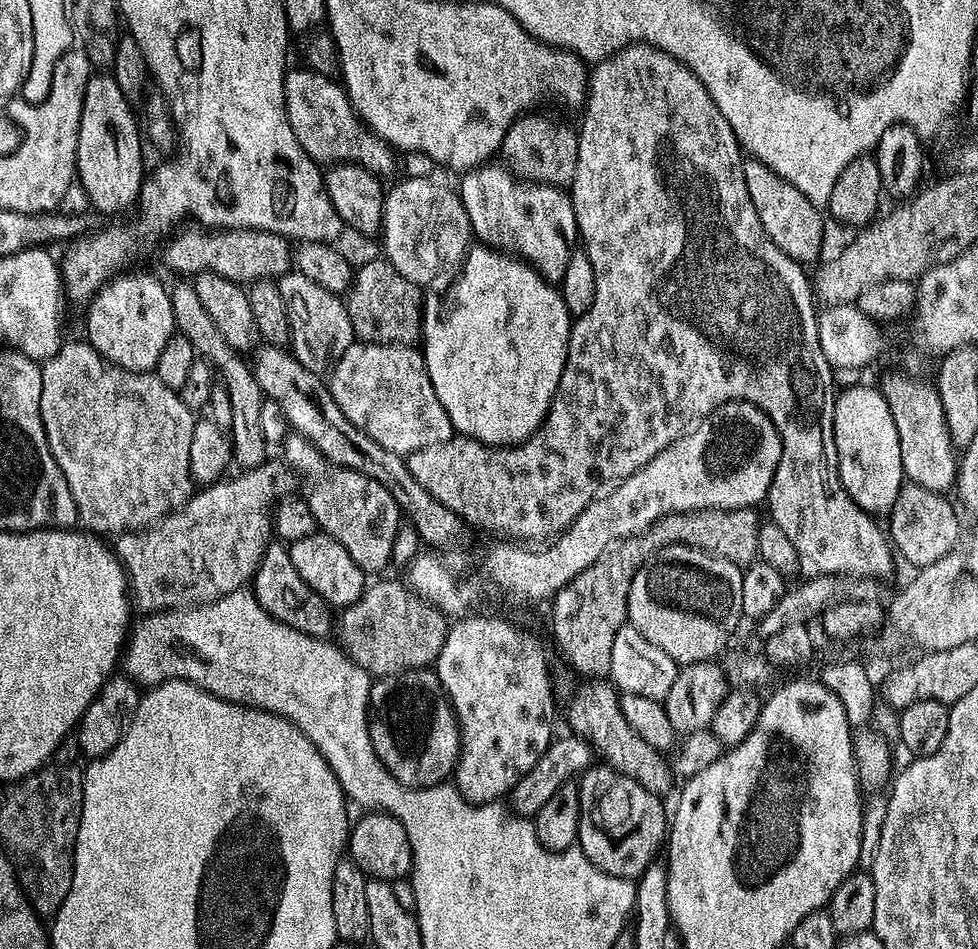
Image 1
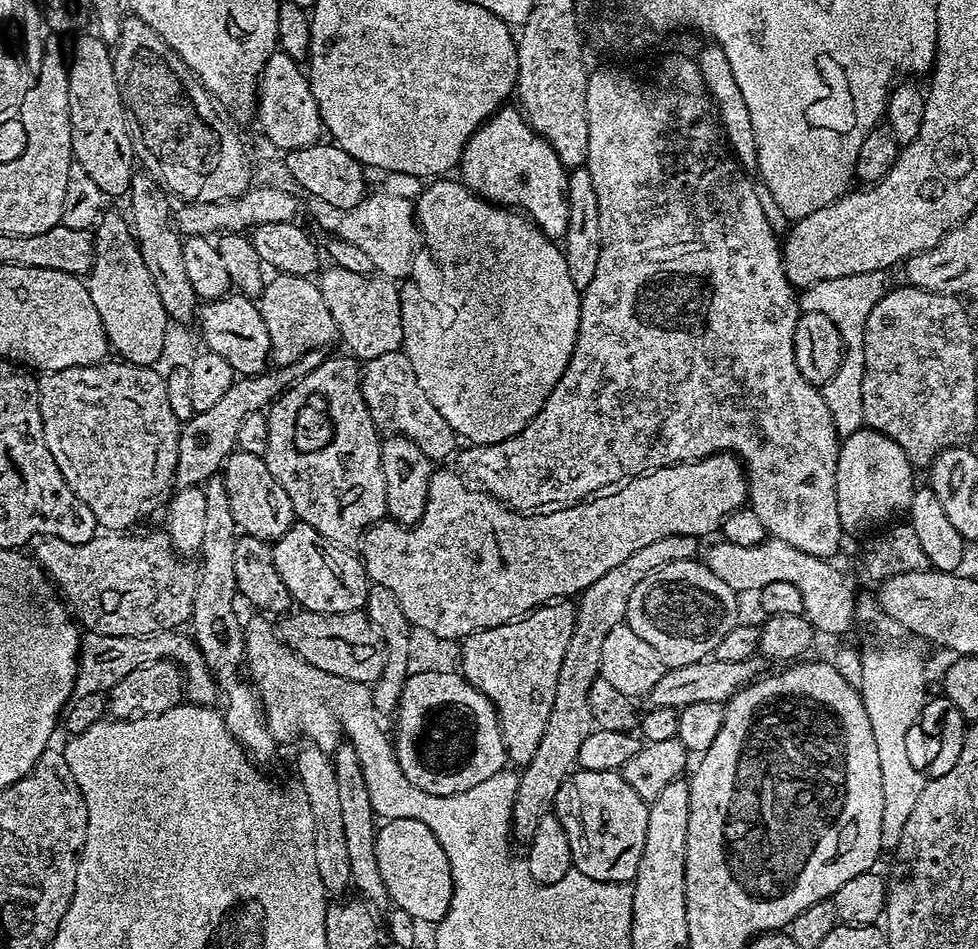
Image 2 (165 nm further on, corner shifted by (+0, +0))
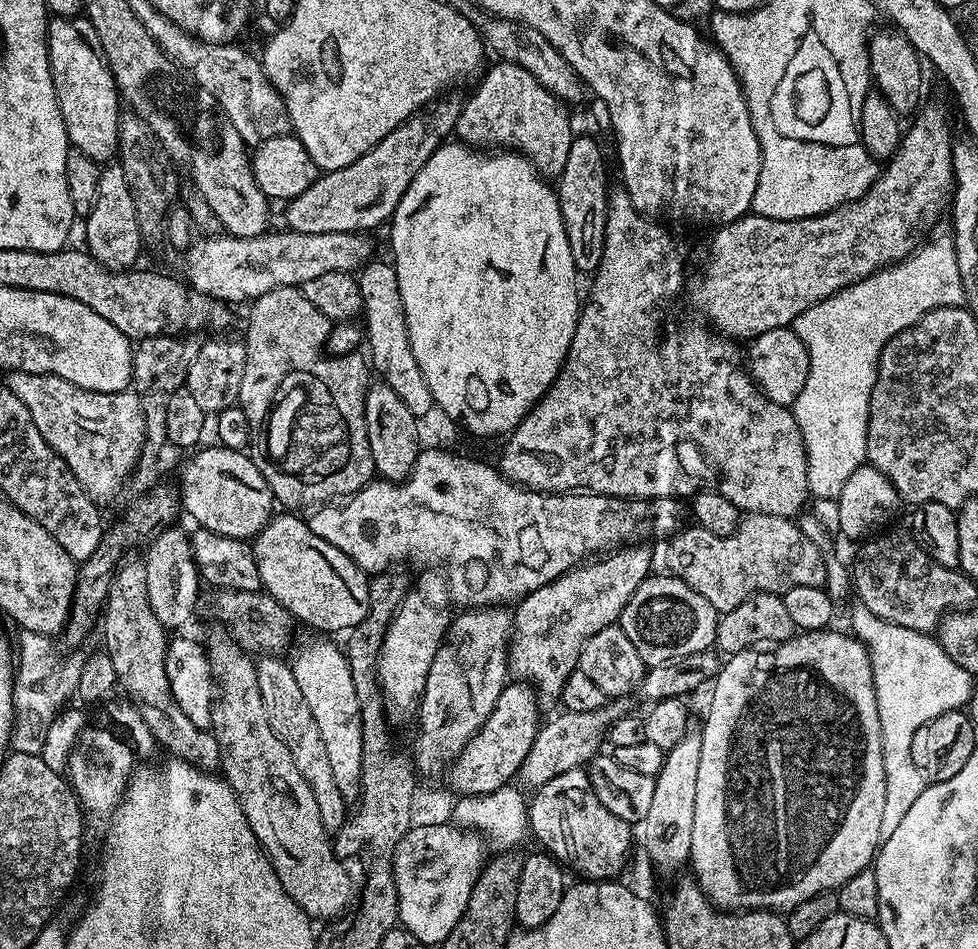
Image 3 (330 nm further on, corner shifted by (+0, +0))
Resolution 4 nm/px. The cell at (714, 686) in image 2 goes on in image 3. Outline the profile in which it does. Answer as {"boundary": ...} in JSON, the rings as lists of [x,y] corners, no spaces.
{"boundary":[[[612,698],[598,710],[585,710],[582,714],[561,711],[560,716],[553,720],[545,719],[540,725],[539,734],[534,738],[534,746],[530,746],[530,754],[526,754],[526,762],[522,762],[520,767],[519,787],[535,790],[550,782],[550,778],[566,774],[566,770],[584,768],[601,751],[600,743],[605,743],[612,724],[618,722],[618,718],[629,715],[628,702],[624,698]]]}

